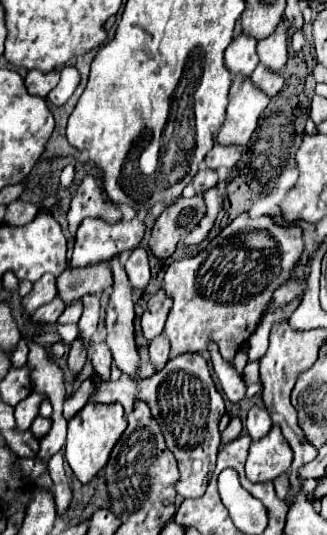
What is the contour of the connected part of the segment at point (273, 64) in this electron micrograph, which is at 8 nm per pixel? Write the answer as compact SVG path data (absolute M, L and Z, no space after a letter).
M277 30L271 36L259 40L257 54L261 58L261 64L279 72L287 62L287 34L285 34L285 30Z

